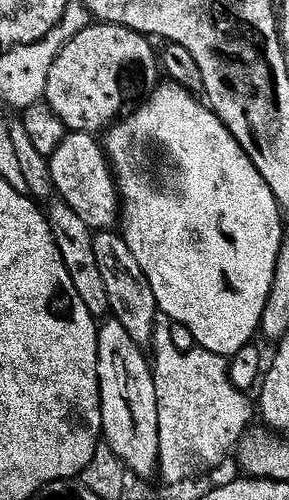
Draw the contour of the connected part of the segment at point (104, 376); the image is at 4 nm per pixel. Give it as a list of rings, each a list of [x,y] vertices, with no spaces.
[[[114,317],[97,329],[97,380],[101,398],[101,433],[104,446],[111,448],[130,472],[145,475],[154,470],[159,453],[159,417],[155,381],[150,360],[142,344],[131,339]]]

